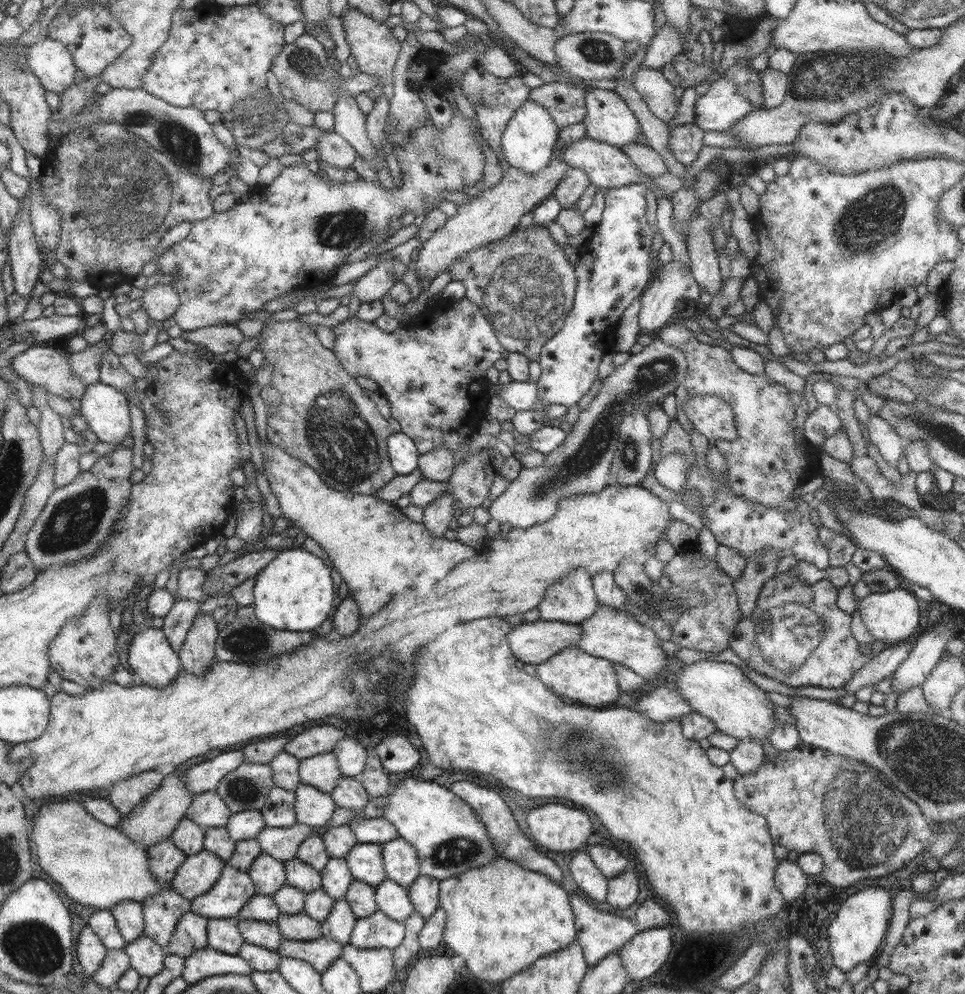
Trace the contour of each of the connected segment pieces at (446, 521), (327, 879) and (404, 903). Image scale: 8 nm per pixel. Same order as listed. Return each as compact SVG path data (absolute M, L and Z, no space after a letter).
M443 491L436 499L429 501L425 508L422 508L421 524L432 535L441 537L448 528L453 526L454 508L452 504L450 491Z
M330 858L320 870L323 893L327 894L334 902L343 899L349 883L352 881L351 873L347 868L344 858Z
M383 879L375 888L374 896L377 911L386 913L391 920L404 921L407 916L414 913L409 889L403 888L392 880Z

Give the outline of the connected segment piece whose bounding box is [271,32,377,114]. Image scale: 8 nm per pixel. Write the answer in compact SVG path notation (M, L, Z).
M303 33L299 35L293 43L283 47L274 56L271 63L271 73L275 76L277 84L283 84L293 94L293 99L297 104L301 104L305 110L315 114L316 112L328 110L331 112L334 105L333 89L345 89L350 95L355 96L361 92L369 92L372 86L377 85L377 78L371 78L367 74L358 73L350 80L341 78L335 71L331 71L326 63L327 53L323 46L313 35Z

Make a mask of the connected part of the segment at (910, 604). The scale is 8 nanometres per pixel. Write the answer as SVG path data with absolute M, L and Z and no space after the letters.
M903 584L887 592L870 593L855 606L860 612L863 626L874 639L881 639L887 646L907 641L919 622L919 610L913 594L903 590Z

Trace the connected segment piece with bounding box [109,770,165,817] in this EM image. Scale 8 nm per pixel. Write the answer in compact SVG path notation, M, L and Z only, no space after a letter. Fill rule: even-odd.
M165 770L147 771L129 780L121 781L110 791L110 802L123 817L134 812L155 790L159 789Z

